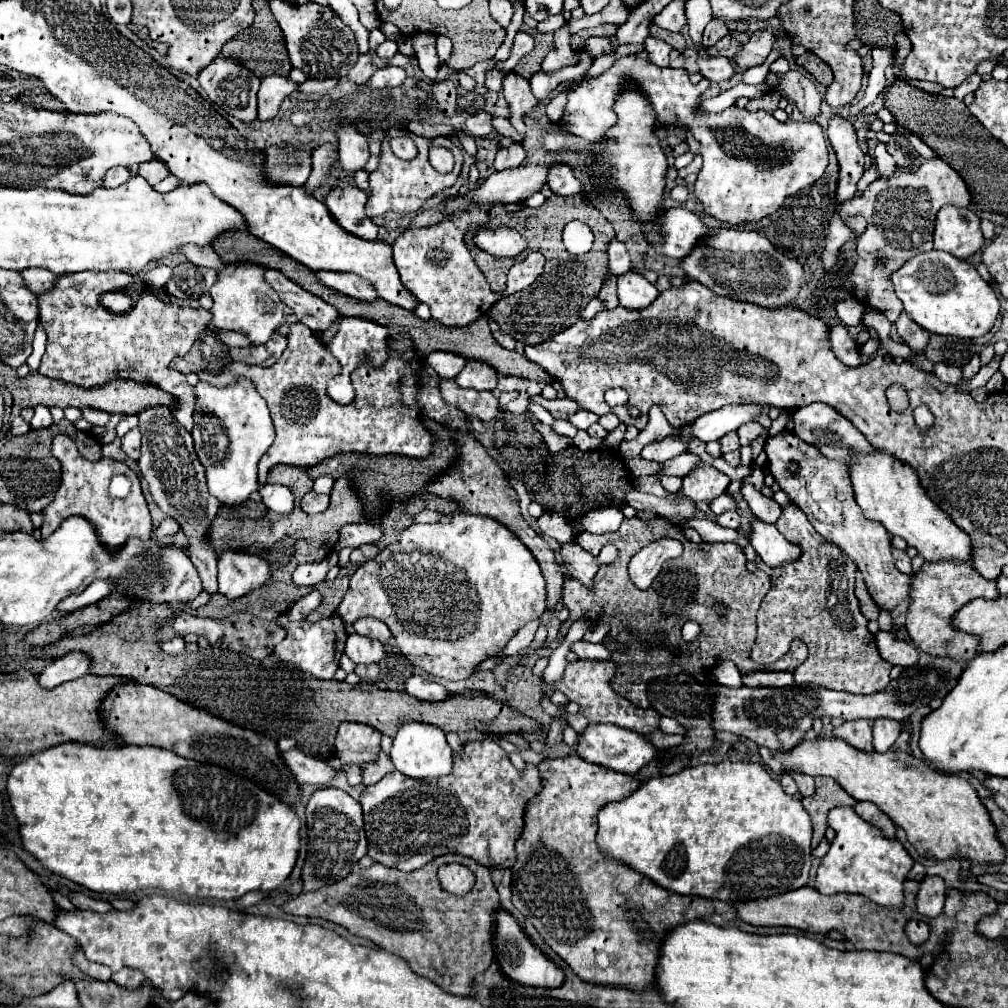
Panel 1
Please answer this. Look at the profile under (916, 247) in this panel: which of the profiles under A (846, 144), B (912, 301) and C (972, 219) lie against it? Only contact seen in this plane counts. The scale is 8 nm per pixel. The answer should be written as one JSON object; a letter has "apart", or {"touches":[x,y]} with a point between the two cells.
{"A":{"touches":[846,200]},"B":{"touches":[897,270]},"C":{"touches":[936,216]}}

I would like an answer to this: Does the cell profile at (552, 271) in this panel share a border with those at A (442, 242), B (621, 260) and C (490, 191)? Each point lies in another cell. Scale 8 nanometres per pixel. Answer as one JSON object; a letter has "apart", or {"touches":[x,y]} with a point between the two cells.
{"A":{"touches":[526,286]},"B":{"touches":[607,261]},"C":{"touches":[494,204]}}

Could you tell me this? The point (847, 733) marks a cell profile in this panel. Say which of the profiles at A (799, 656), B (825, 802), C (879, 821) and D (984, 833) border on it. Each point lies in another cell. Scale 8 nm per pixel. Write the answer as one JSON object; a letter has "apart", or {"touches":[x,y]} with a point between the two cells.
{"A":"apart","B":"apart","C":"apart","D":{"touches":[851,745]}}

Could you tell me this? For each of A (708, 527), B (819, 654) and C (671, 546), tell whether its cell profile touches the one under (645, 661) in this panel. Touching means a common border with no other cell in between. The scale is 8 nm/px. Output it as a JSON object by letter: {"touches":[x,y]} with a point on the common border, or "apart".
{"A":{"touches":[723,541]},"B":{"touches":[756,625]},"C":{"touches":[660,568]}}

